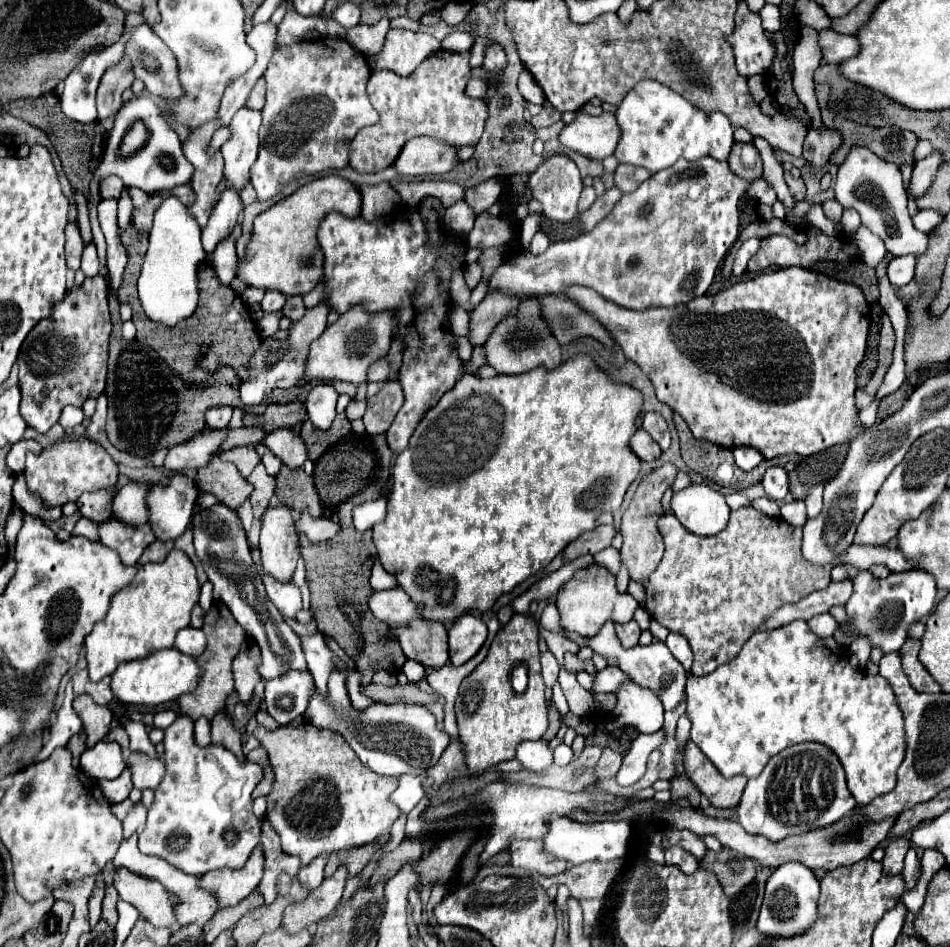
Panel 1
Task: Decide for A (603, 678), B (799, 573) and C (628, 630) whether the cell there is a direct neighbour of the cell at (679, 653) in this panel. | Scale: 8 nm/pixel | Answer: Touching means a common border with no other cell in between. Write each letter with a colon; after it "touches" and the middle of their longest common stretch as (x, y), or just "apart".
A: apart
B: touches (689, 646)
C: apart

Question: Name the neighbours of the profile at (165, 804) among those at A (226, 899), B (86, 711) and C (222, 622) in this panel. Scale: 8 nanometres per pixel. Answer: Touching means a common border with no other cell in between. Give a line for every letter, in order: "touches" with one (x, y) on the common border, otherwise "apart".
A: touches (231, 868)
B: apart
C: touches (188, 717)

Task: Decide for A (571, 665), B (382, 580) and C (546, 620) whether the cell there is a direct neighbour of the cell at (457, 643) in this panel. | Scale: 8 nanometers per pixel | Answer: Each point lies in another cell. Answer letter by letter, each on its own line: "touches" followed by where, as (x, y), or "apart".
A: apart
B: apart
C: apart

